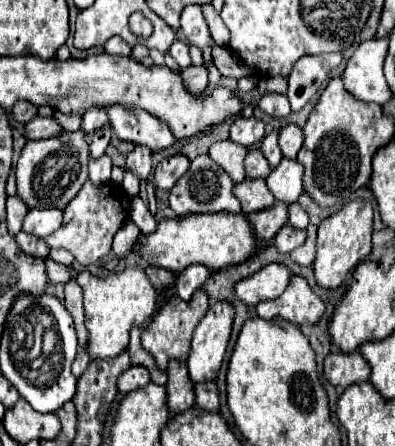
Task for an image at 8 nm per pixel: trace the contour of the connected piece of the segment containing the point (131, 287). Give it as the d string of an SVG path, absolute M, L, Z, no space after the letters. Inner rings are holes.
M46 257L46 271L51 283L65 284L70 279L74 279L82 291L84 291L84 313L86 313L86 329L90 333L90 343L88 343L88 353L92 359L104 359L104 357L114 357L126 351L128 347L128 333L132 325L142 323L146 317L150 317L156 311L156 291L146 279L146 273L142 267L126 267L118 273L110 273L106 277L92 275L90 271L72 271L66 265L60 265Z

